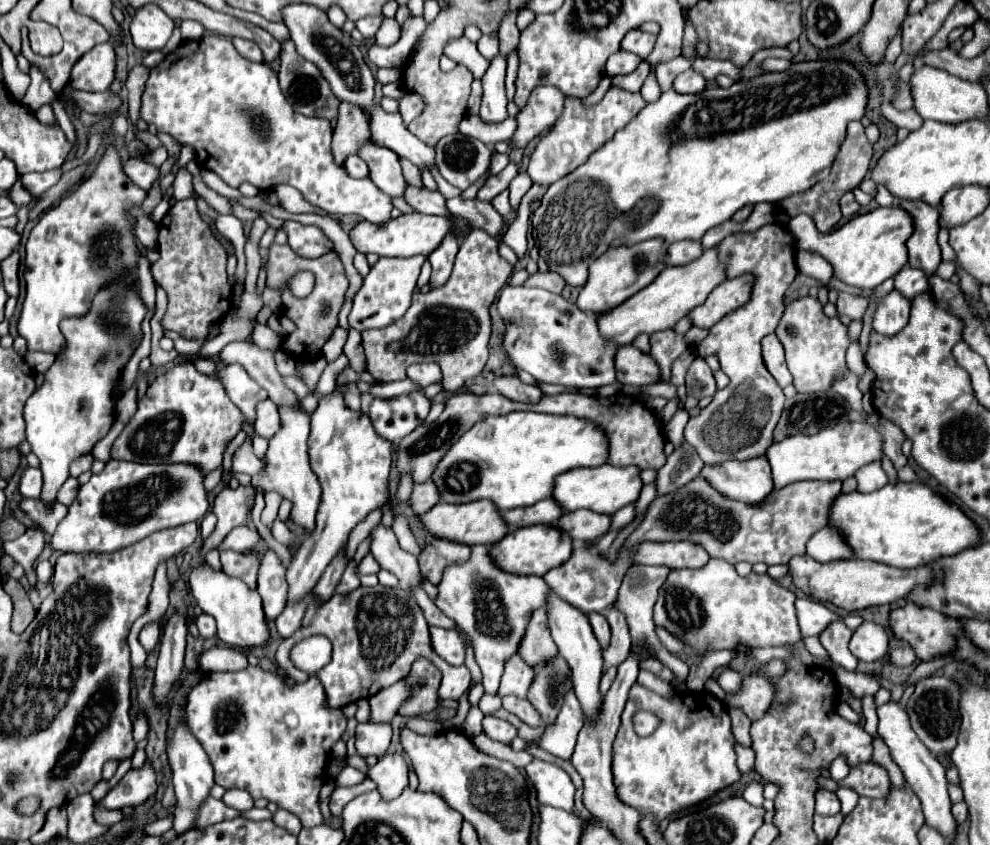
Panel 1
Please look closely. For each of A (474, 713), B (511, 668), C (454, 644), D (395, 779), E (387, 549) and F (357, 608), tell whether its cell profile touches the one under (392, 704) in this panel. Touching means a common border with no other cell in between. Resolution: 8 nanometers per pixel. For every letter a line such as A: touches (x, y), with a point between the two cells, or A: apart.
A: apart
B: apart
C: apart
D: apart
E: apart
F: touches (387, 687)

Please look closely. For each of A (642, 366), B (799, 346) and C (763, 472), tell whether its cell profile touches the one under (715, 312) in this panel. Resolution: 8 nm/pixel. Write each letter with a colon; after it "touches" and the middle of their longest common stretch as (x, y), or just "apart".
A: apart
B: apart
C: apart

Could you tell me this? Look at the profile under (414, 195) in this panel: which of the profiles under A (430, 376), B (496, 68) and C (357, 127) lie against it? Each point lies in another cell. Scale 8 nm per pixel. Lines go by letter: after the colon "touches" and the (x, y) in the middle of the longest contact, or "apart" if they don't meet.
A: apart
B: apart
C: apart

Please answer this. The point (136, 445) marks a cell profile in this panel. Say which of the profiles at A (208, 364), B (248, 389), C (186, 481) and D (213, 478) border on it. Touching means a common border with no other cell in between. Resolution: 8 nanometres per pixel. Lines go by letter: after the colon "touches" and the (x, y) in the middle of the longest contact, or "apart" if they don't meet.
A: touches (201, 371)
B: touches (229, 397)
C: touches (161, 463)
D: touches (213, 469)

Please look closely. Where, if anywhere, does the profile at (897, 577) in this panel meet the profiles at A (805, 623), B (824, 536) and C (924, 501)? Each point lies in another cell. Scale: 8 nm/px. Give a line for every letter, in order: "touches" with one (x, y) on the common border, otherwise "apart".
A: touches (815, 599)
B: touches (826, 561)
C: touches (888, 564)

